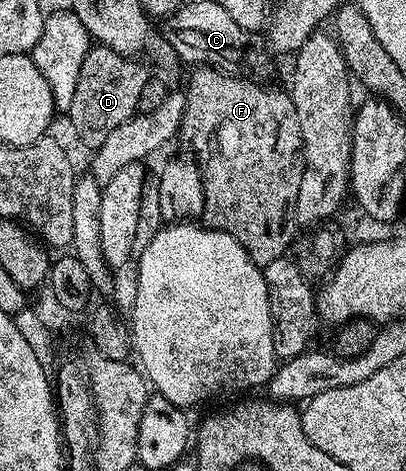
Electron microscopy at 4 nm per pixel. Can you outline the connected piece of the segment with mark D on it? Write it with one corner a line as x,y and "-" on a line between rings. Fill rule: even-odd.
98,44
92,45
81,64
81,76
77,76
77,88
73,92
73,104
69,111
72,128
88,148
105,144
113,128
125,124
125,120
137,113
141,88
145,88
148,76
148,67
142,61
126,58

